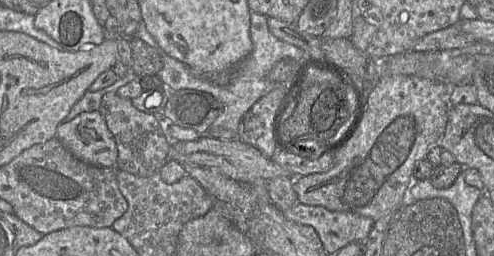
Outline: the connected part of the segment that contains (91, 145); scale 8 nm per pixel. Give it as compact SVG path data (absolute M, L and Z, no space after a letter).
M83 112L68 122L60 123L56 137L79 160L94 166L117 166L115 138L103 115Z

